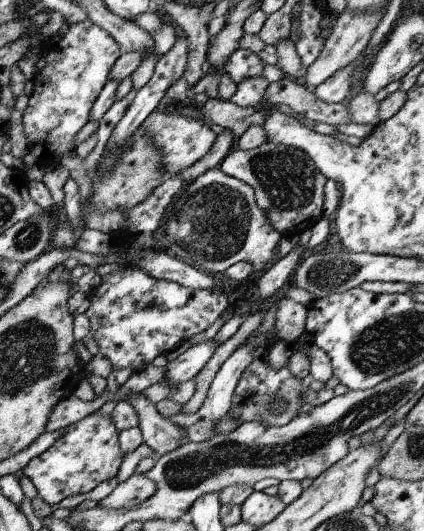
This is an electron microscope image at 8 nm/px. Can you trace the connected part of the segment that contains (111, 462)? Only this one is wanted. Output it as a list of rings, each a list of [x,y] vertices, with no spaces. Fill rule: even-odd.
[[[97,410],[67,425],[51,446],[25,464],[21,474],[29,478],[37,496],[49,505],[55,504],[67,496],[89,492],[99,482],[117,474],[124,454],[117,443],[118,430],[110,416]]]

